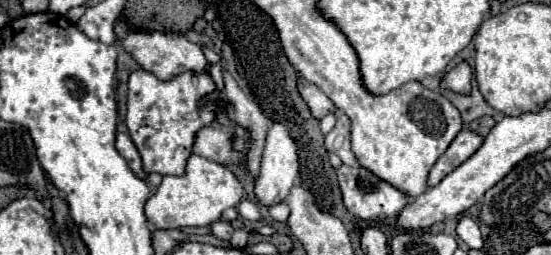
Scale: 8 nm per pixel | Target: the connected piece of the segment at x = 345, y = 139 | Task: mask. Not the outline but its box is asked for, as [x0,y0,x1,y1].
[325,114,357,164]

